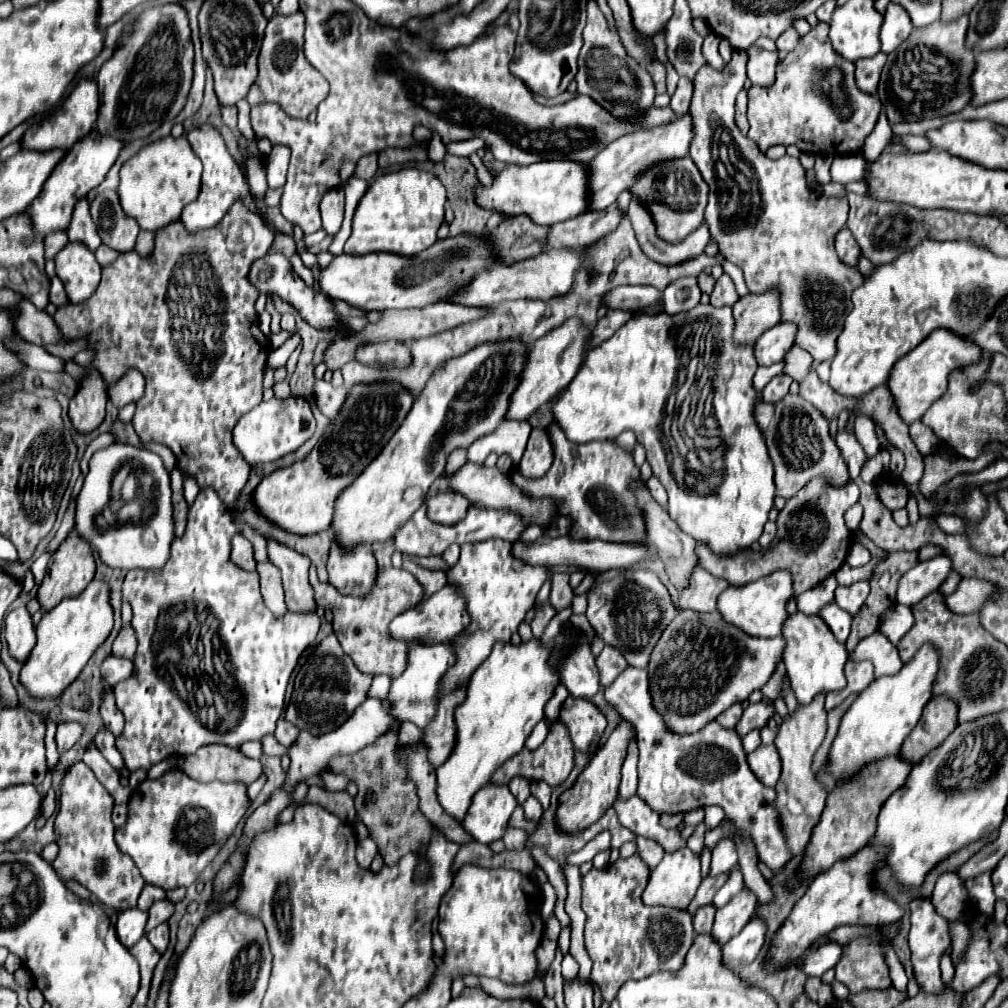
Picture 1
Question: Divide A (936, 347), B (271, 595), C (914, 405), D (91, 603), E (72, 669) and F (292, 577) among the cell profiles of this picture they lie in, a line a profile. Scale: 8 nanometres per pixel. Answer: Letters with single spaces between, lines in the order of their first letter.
A C
B
D E
F

